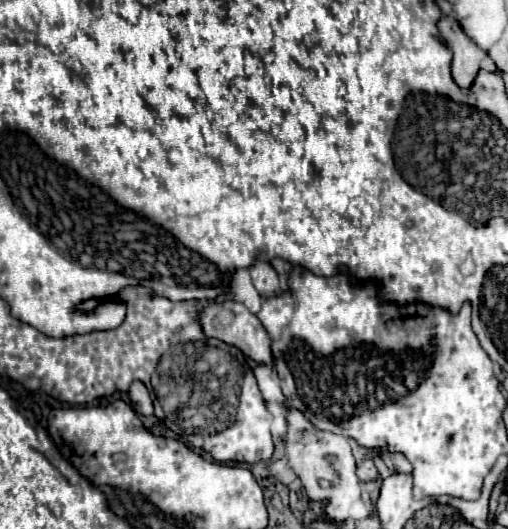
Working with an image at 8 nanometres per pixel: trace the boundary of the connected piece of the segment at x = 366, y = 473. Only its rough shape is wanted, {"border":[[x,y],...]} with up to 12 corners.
{"border":[[367,463],[359,465],[359,479],[369,481],[379,477],[375,465]]}

